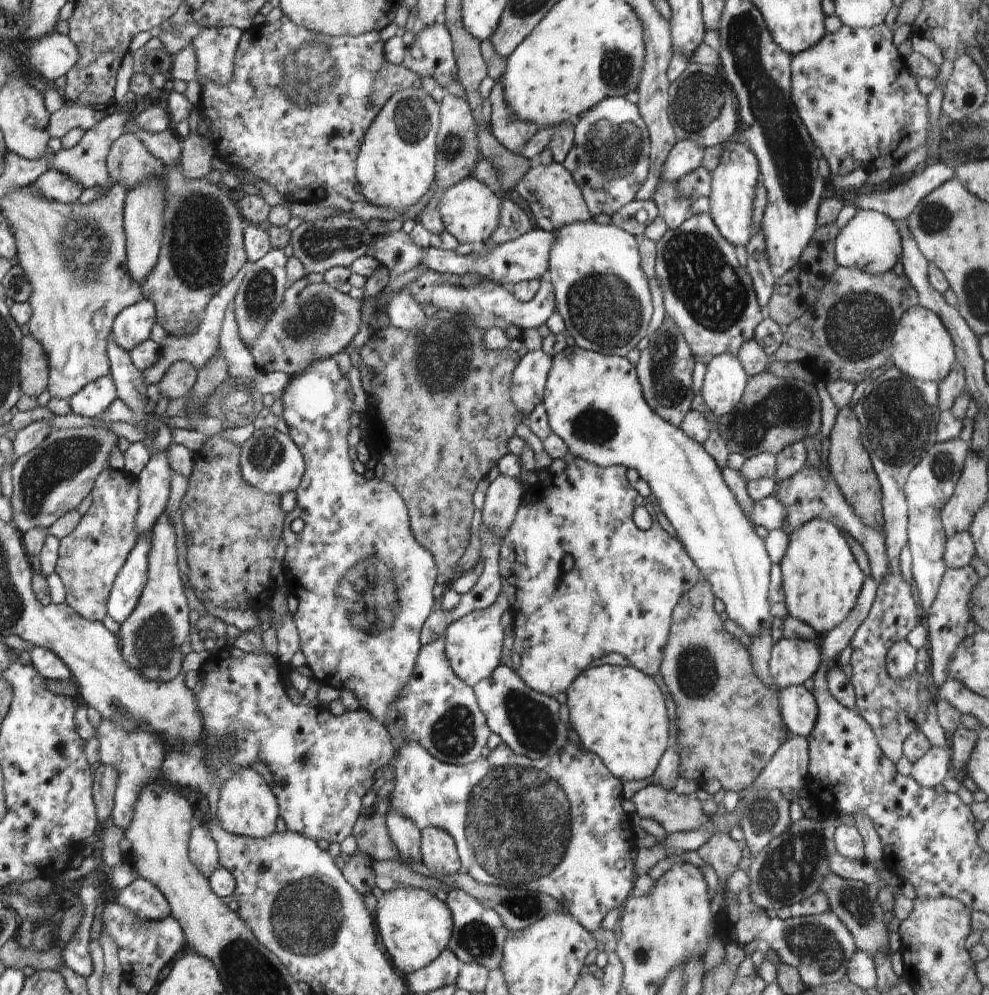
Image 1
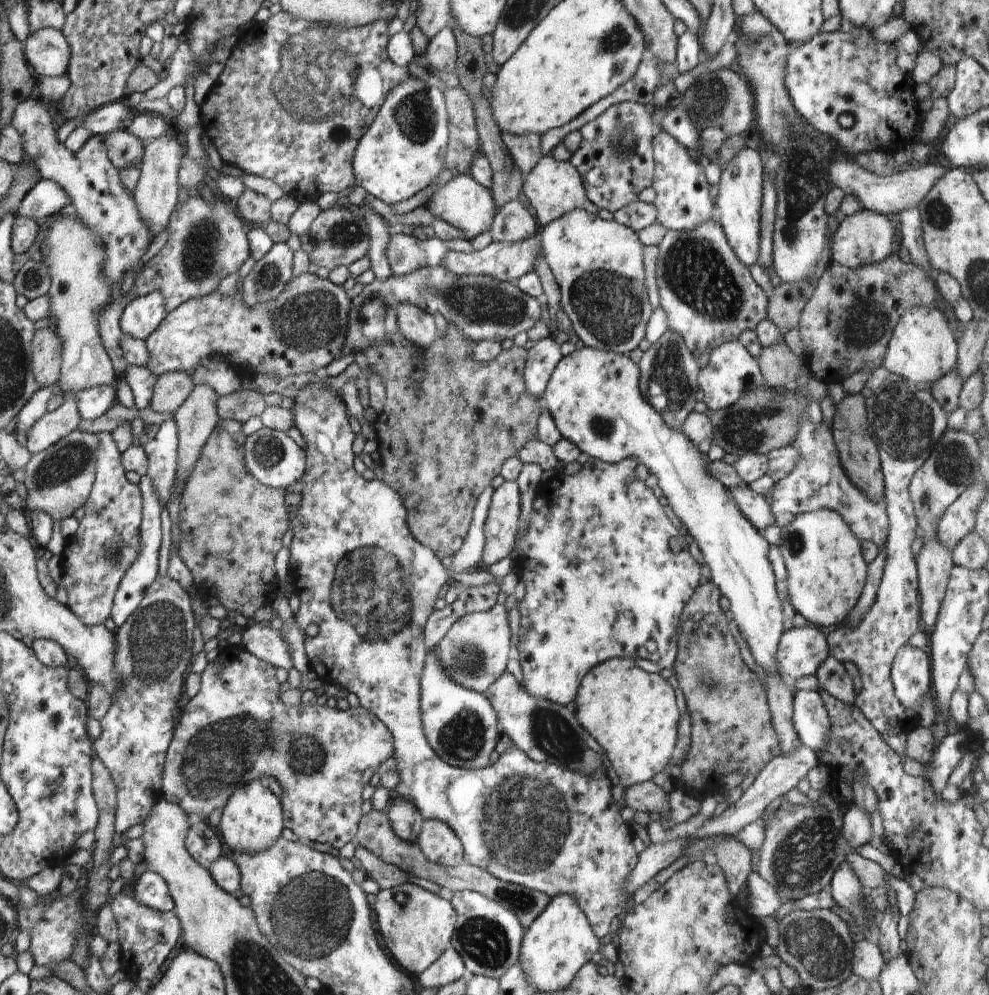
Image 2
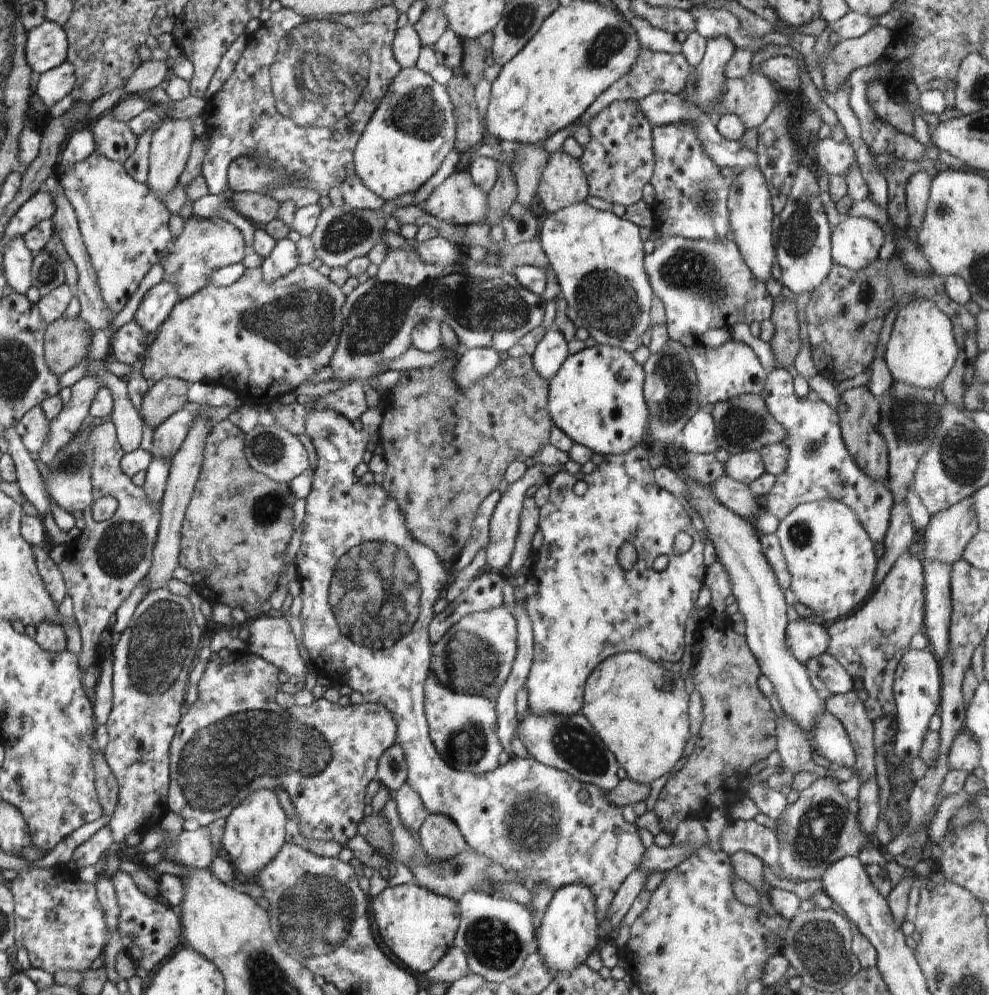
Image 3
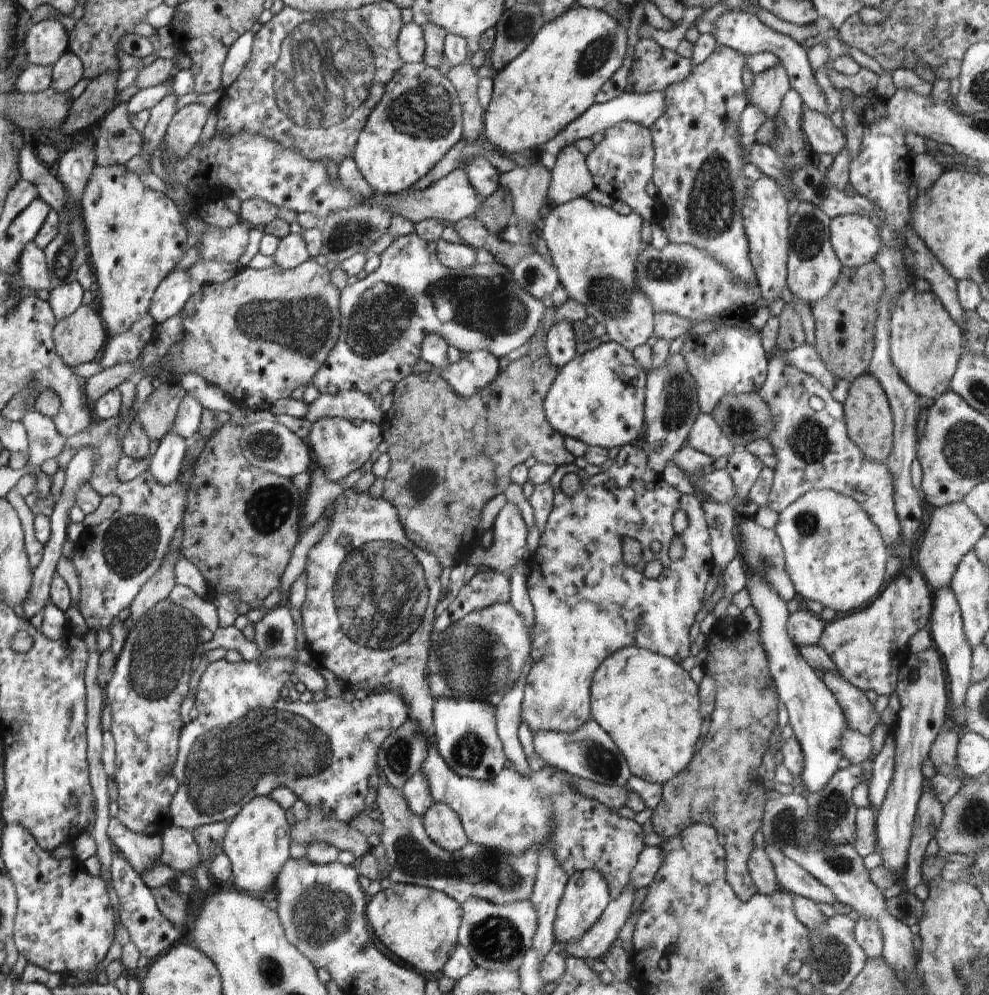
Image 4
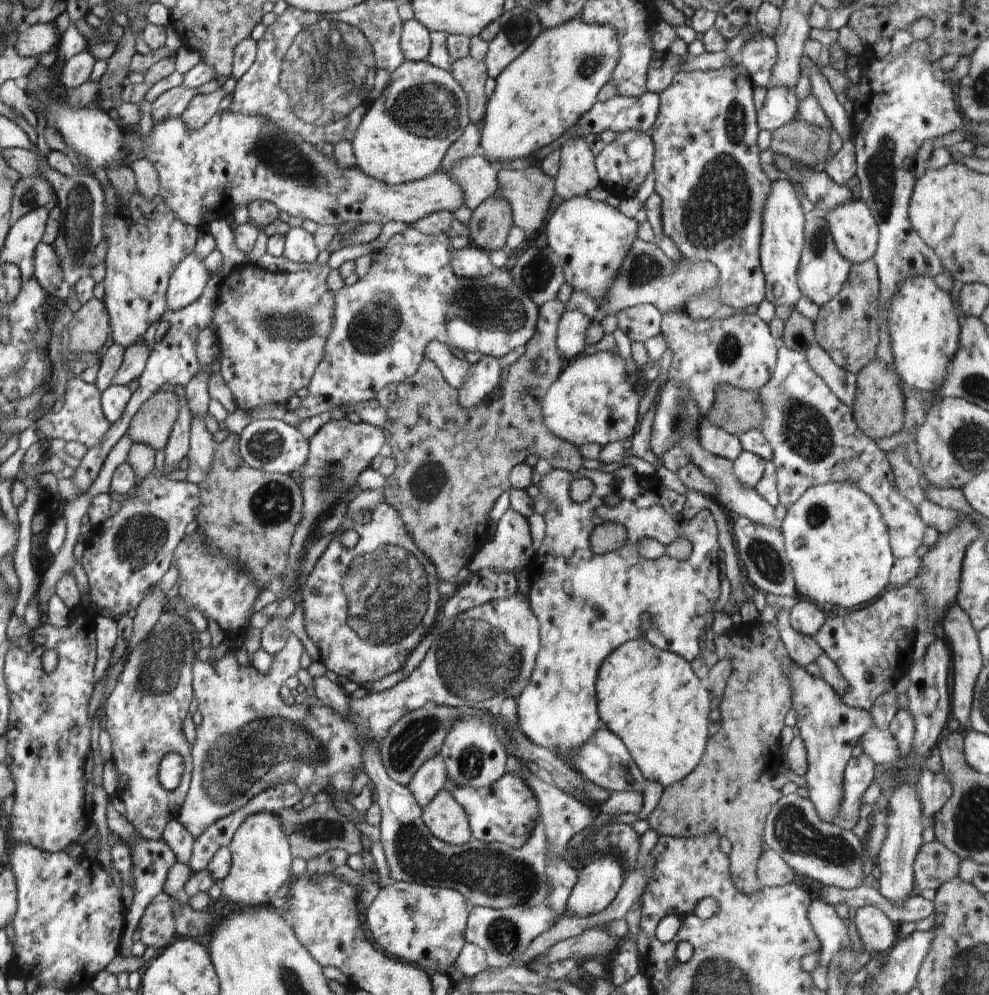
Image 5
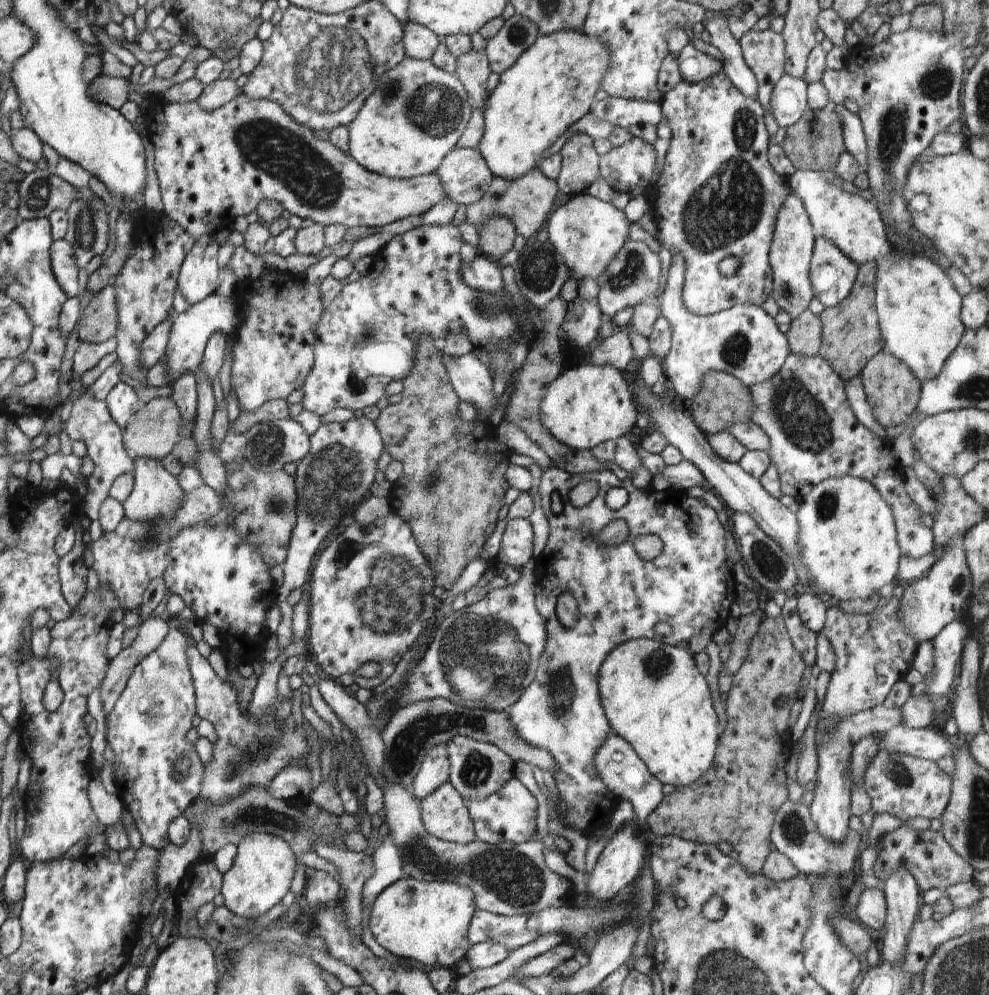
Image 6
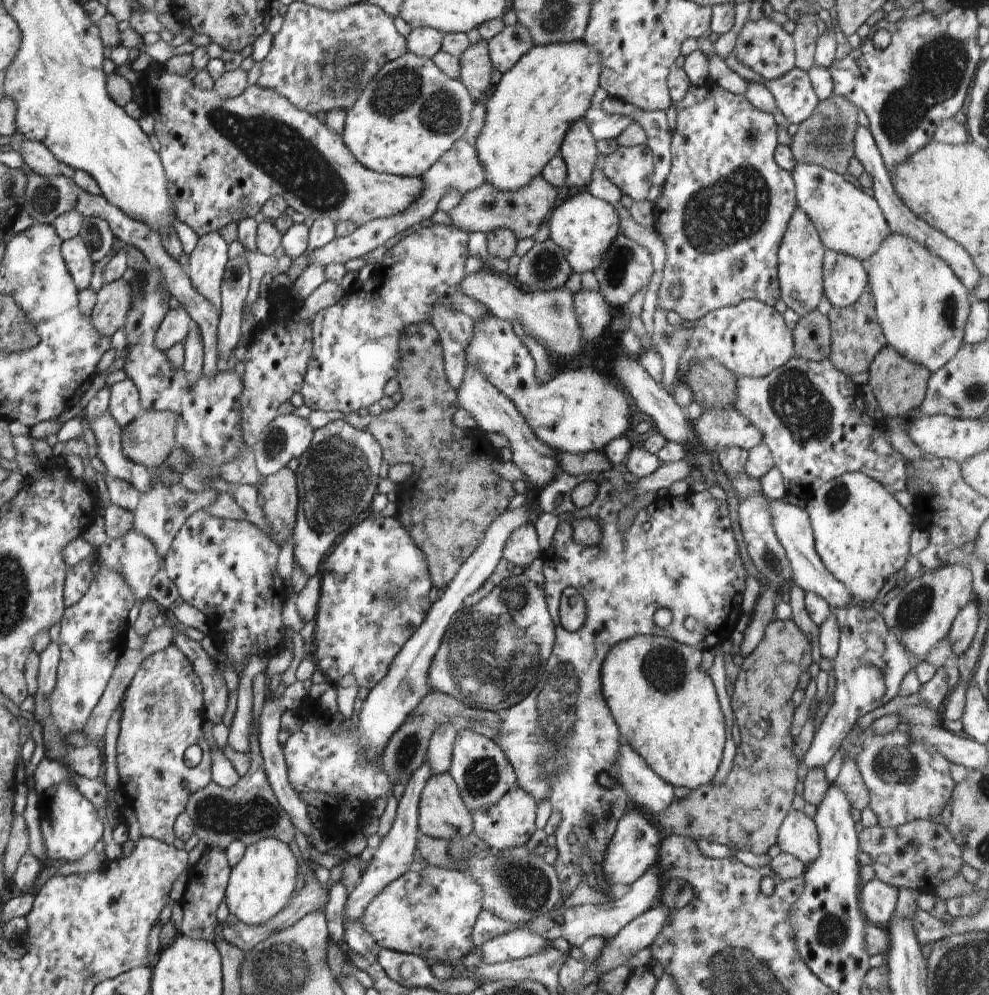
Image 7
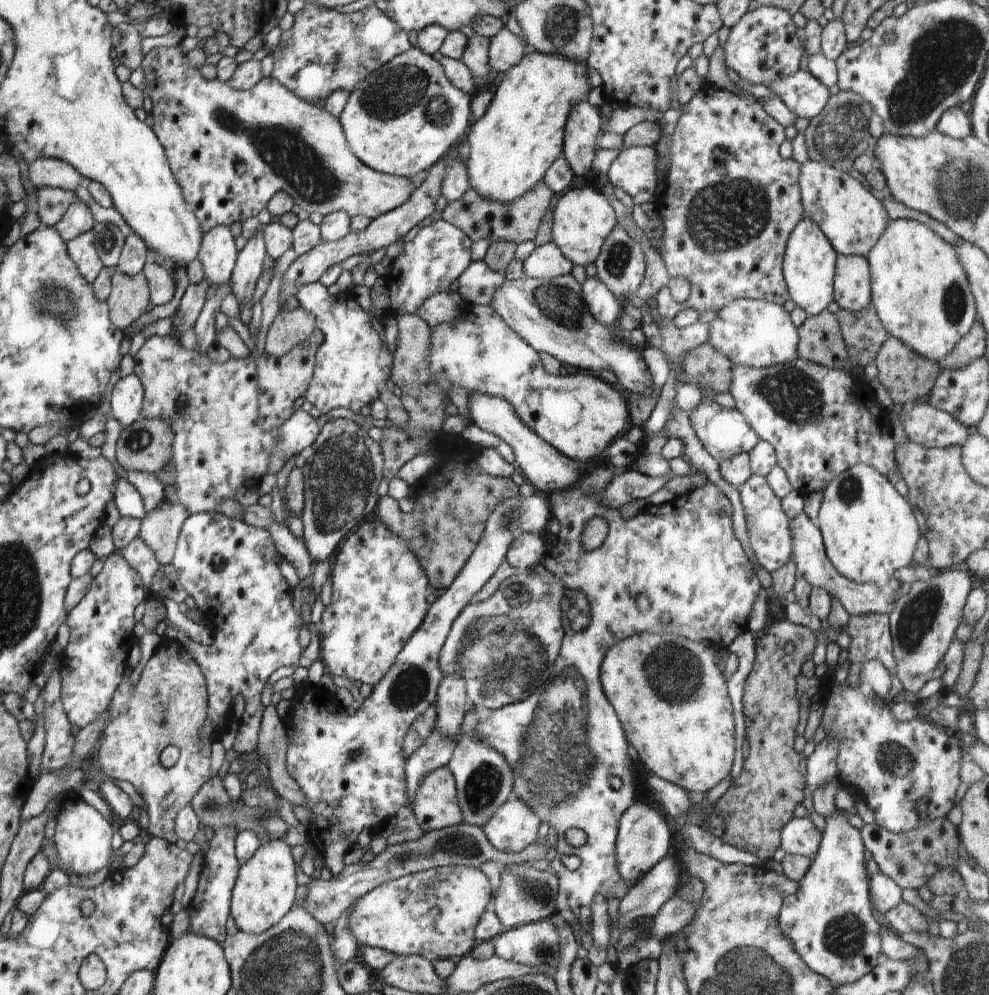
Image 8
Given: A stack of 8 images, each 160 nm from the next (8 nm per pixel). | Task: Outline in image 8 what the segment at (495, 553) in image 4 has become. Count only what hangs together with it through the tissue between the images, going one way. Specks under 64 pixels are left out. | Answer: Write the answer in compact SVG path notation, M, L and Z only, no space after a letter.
M536 533L521 534L512 541L505 559L519 570L531 569L540 564L545 555L544 542Z

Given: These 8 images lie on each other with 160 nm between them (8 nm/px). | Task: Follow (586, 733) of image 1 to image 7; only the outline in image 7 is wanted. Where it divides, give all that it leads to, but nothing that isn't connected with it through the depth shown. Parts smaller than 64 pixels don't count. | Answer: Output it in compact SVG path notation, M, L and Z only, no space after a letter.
M636 635L630 637L628 640L620 641L615 644L606 655L605 661L601 666L601 683L603 688L603 695L616 721L616 726L619 728L621 740L630 744L630 746L648 763L648 766L660 777L663 778L669 785L684 786L684 788L697 789L710 784L716 772L718 772L718 765L722 760L722 751L724 748L724 742L726 742L726 730L724 729L724 717L720 704L718 703L718 697L716 695L716 689L712 683L710 675L708 675L708 690L702 690L702 688L694 688L686 682L688 678L688 670L692 666L698 666L700 662L700 656L702 652L698 652L698 649L693 649L691 646L676 642L673 638L656 635Z

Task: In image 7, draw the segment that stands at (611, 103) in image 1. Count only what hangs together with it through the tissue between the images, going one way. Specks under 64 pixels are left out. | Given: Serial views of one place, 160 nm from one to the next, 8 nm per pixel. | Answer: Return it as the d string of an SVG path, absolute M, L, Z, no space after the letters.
M646 144L619 146L603 158L604 174L633 202L647 199L654 170L652 151Z

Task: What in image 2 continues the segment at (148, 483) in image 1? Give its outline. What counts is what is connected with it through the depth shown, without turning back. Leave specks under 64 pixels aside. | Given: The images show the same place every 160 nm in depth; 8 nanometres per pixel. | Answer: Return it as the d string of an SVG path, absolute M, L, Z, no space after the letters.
M174 418L166 420L152 430L149 441L143 446L147 456L146 476L153 481L160 504L166 506L177 482L177 424Z

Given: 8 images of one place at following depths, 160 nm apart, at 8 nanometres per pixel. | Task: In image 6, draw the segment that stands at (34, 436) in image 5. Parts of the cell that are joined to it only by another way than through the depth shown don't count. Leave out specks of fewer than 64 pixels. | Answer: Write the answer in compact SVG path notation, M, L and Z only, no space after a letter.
M89 390L80 396L80 400L76 400L68 420L61 420L56 413L49 414L41 434L50 437L53 434L60 435L62 430L68 434L71 441L81 441L86 446L87 456L94 461L94 471L88 478L88 492L81 499L81 503L85 506L86 522L96 521L100 516L100 504L109 497L110 488L116 478L126 472L134 474L134 460L124 449L123 431L112 419L107 405L94 397Z

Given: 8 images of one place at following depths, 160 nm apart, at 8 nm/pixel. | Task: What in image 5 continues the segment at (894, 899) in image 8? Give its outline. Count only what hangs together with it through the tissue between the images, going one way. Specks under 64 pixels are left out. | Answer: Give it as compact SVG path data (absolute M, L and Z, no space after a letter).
M860 907L854 916L854 924L864 948L880 957L898 940L897 926L878 907Z

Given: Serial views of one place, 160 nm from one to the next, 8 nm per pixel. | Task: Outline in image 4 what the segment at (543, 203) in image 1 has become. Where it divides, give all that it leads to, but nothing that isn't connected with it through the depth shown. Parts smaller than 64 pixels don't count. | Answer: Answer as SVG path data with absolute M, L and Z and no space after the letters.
M575 144L566 145L556 157L551 172L547 196L561 205L585 197L595 188L586 157Z

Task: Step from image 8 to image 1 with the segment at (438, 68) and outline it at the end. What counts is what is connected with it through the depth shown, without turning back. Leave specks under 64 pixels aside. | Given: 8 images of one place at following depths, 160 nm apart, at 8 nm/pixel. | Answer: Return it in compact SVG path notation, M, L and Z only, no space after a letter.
M419 85L396 91L383 104L366 131L355 160L356 178L366 201L406 211L434 185L439 106Z

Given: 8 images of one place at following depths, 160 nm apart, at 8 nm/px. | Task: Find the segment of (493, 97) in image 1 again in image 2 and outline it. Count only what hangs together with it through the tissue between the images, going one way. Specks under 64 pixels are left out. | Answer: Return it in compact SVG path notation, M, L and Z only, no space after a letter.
M500 131L500 138L503 140L510 158L513 159L514 164L521 170L525 178L542 157L541 136L536 133L517 135Z

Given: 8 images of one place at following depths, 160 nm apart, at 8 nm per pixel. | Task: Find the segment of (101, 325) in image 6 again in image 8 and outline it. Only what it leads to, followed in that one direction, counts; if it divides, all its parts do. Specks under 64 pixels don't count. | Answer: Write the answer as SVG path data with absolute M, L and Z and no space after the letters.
M116 270L111 276L111 292L105 300L114 326L120 330L130 328L142 316L148 298L150 291L144 274L132 276Z

